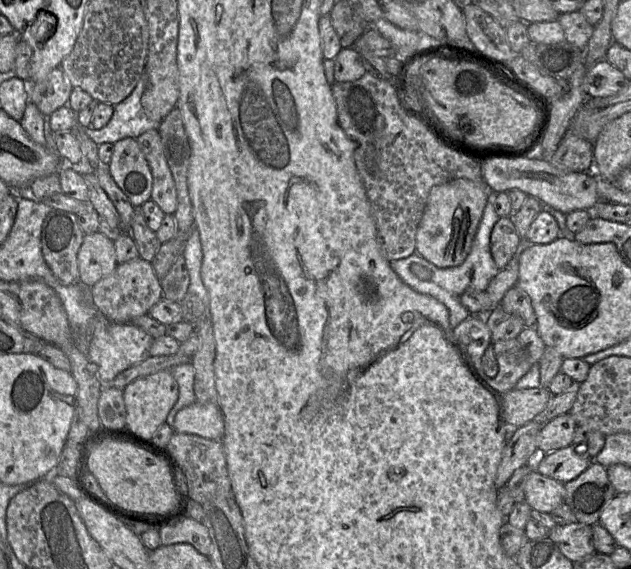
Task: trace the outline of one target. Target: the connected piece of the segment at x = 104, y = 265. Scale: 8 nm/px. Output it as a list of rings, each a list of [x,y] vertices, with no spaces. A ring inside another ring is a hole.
[[[100,232],[85,234],[77,263],[80,283],[84,287],[92,287],[118,265],[114,241]]]

